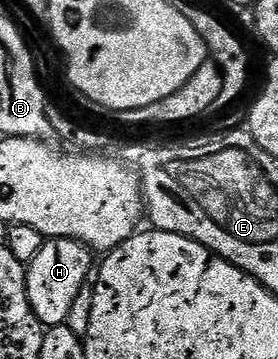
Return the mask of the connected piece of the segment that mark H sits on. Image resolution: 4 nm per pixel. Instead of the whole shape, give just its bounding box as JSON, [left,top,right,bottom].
[26,238,93,329]

